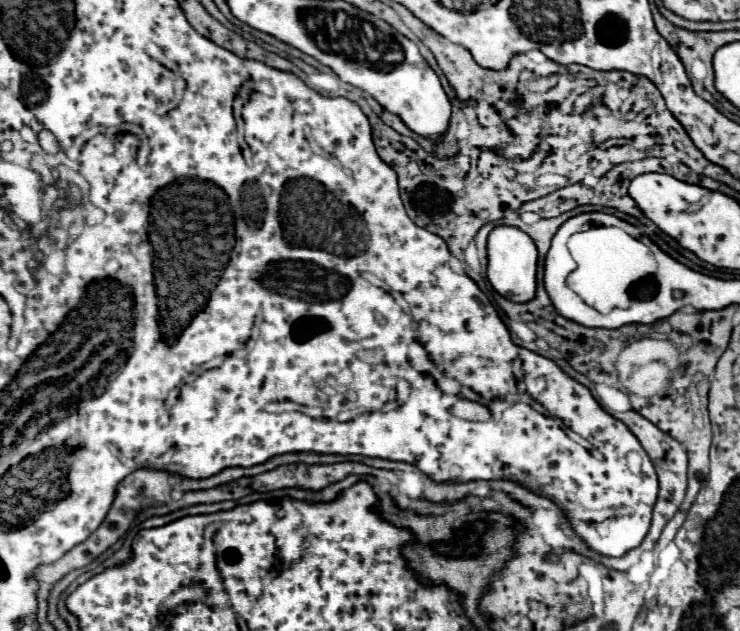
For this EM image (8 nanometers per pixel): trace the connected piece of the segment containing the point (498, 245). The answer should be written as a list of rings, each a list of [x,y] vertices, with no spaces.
[[[498,225],[488,235],[488,279],[492,287],[514,303],[526,303],[536,291],[536,245],[518,227]]]

